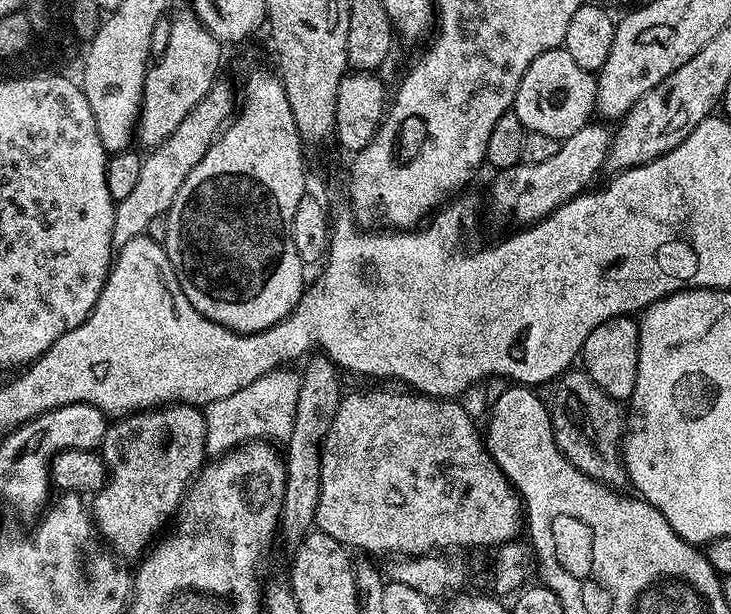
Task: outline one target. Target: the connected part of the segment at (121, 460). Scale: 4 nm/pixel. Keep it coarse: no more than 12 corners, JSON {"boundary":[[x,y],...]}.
{"boundary":[[204,413],[109,423],[90,511],[139,557],[206,463]]}

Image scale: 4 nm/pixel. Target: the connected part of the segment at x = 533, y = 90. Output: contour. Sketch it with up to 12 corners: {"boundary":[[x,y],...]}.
{"boundary":[[563,46],[530,62],[516,116],[561,142],[593,119],[596,76]]}

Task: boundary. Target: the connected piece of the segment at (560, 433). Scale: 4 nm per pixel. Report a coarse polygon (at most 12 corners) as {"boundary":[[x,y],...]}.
{"boundary":[[583,370],[555,381],[552,429],[582,474],[625,483],[626,412]]}

